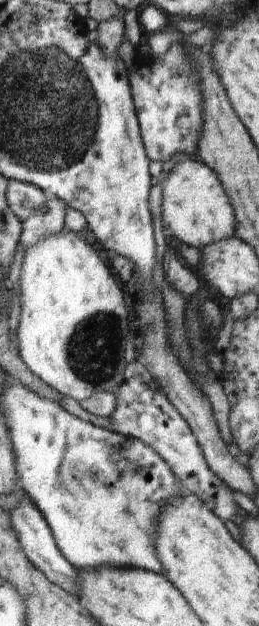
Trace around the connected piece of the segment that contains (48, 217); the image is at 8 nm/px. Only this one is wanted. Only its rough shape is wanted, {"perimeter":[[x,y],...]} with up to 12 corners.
{"perimeter":[[47,196],[22,223],[21,244],[62,232],[67,204]]}

